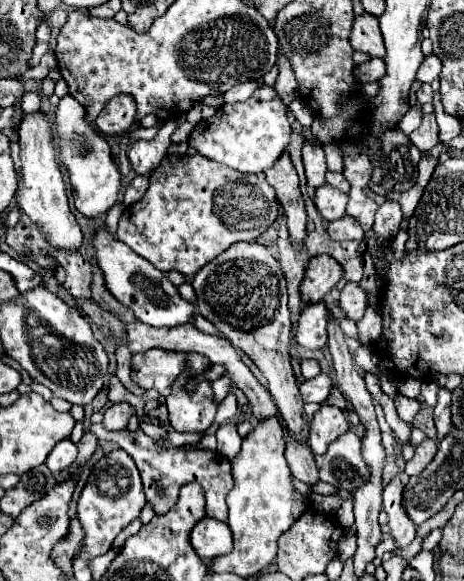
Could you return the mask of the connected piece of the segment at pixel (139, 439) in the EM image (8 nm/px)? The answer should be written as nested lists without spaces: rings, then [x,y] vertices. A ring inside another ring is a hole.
[[[91,423],[89,433],[93,433],[99,441],[105,439],[105,441],[117,443],[123,451],[127,451],[133,457],[133,461],[139,469],[141,481],[143,481],[145,497],[151,503],[155,515],[165,515],[177,503],[179,489],[185,483],[199,483],[203,487],[203,493],[205,493],[205,503],[207,503],[205,513],[209,517],[215,517],[217,521],[227,519],[225,497],[233,489],[233,475],[231,475],[229,459],[225,459],[221,453],[205,451],[205,449],[189,449],[189,451],[185,451],[185,449],[159,449],[157,443],[151,437],[147,437],[141,429],[137,429],[133,433],[127,429],[107,431],[99,423]]]

